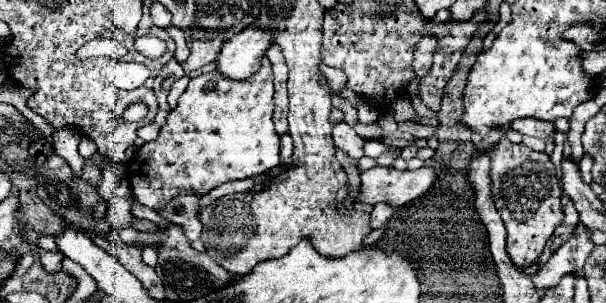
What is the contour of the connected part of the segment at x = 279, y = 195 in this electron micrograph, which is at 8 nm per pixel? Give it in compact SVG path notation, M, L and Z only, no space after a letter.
M293 168L283 172L281 176L273 178L259 194L233 194L217 200L215 204L207 206L203 214L199 216L203 224L201 240L205 244L207 254L221 264L225 270L237 276L249 274L257 262L271 260L271 258L283 258L289 248L301 242L301 238L309 238L313 248L327 258L343 258L345 254L359 250L363 238L371 232L369 228L369 214L357 212L353 208L345 208L343 200L347 196L347 174L343 170L337 170L327 182L313 182L311 176L305 172L295 172Z

